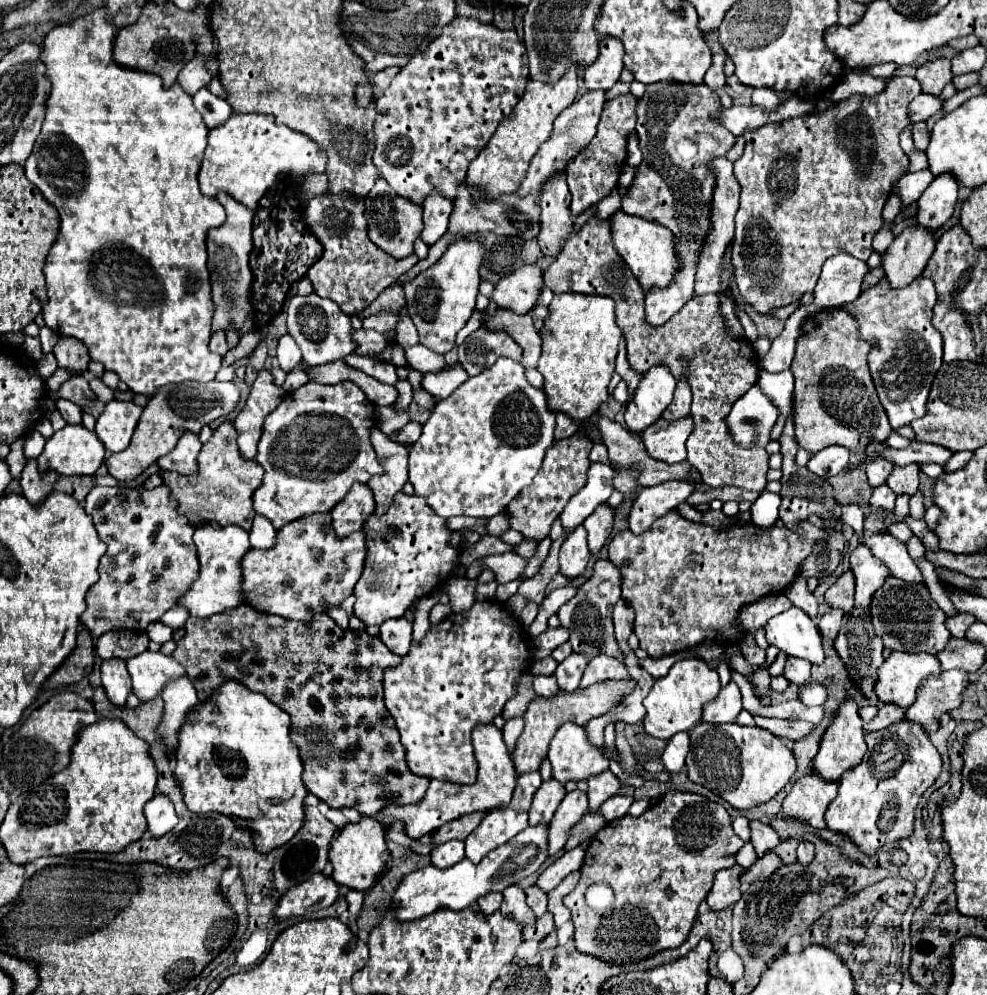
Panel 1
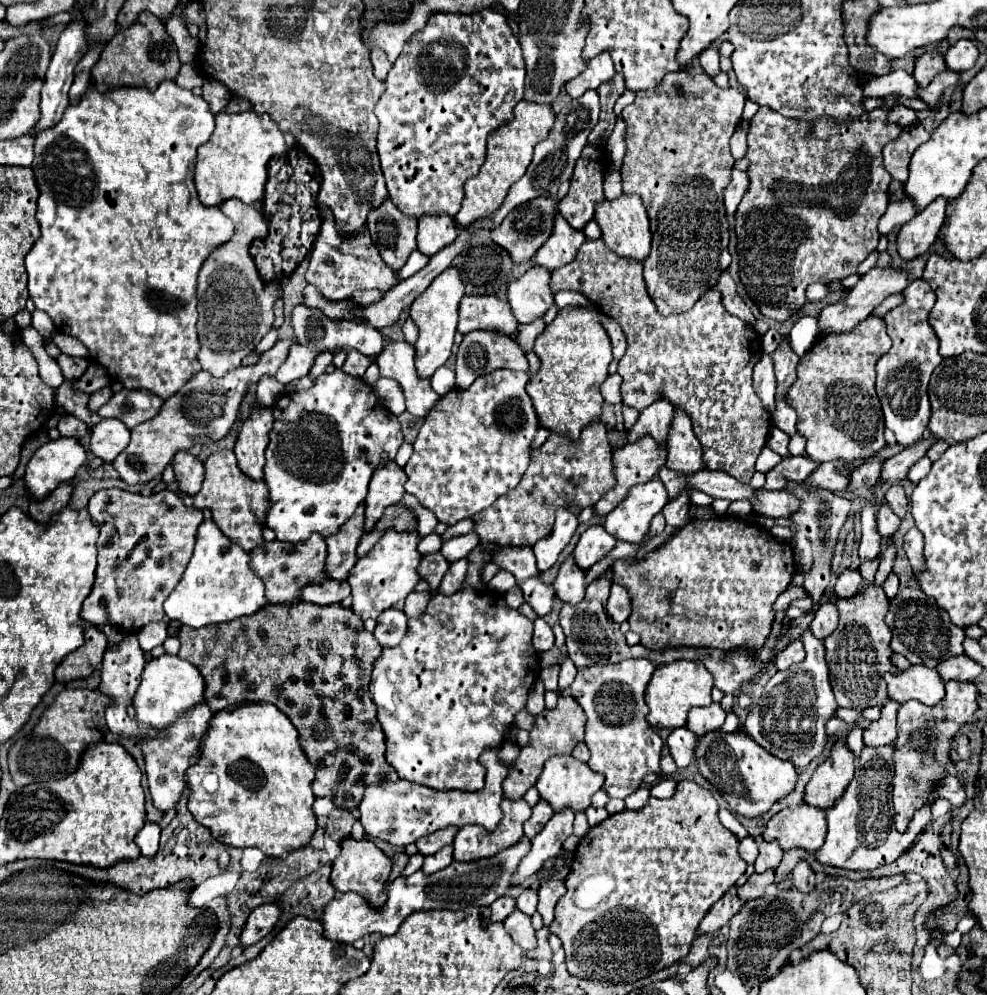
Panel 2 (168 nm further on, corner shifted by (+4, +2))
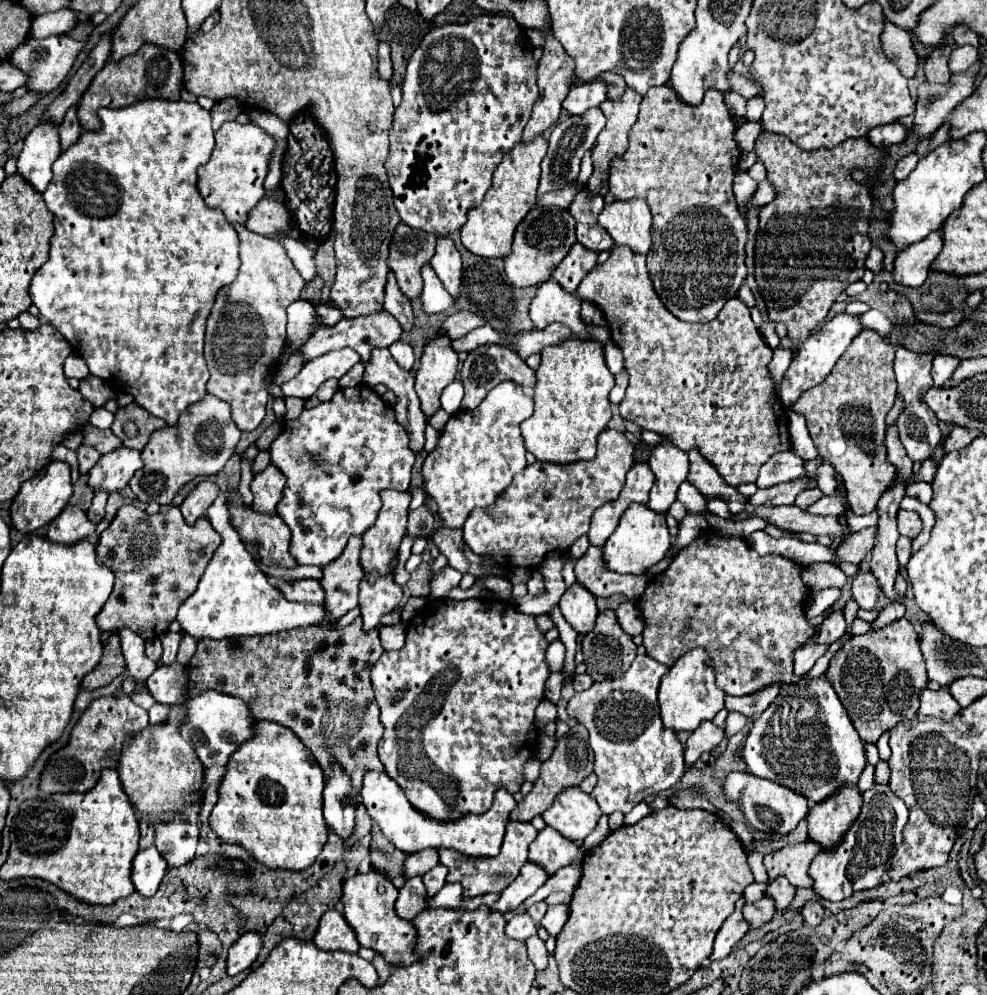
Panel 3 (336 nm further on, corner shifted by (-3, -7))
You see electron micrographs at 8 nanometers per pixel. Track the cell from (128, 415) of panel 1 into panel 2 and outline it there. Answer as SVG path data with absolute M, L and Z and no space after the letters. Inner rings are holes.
M102 419L92 427L90 451L104 463L112 463L130 443L130 431L116 419Z

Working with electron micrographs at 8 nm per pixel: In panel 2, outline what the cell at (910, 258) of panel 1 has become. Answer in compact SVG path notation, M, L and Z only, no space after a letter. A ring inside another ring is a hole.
M882 267L882 269L870 269L866 275L860 277L860 281L848 291L848 297L846 299L840 299L836 303L830 303L826 305L820 315L818 315L818 331L822 335L840 335L840 333L850 333L860 321L864 321L872 309L882 303L888 295L892 293L900 293L904 291L908 285L908 279L906 279L906 273L900 271L900 269L890 269L890 267Z

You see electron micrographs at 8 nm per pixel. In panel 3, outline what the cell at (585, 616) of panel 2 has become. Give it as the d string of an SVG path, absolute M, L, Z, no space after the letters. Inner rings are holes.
M607 608L603 610L597 620L595 620L595 626L591 632L587 632L581 640L581 652L583 652L583 662L587 666L587 674L593 676L595 682L603 682L603 680L613 680L613 678L619 678L623 676L623 672L627 672L627 668L633 664L635 660L635 642L633 642L633 636L629 636L619 620L617 620L617 614L615 610Z

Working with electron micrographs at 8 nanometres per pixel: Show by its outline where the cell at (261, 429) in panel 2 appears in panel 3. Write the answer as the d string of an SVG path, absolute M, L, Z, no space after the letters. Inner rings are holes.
M269 464L265 470L257 472L251 482L255 510L273 514L283 488L285 488L285 476L281 474L279 468L275 468L275 464Z

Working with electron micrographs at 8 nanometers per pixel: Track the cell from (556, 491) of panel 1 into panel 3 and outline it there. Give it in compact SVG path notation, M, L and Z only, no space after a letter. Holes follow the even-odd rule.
M607 428L599 434L597 456L593 460L575 462L575 464L535 462L527 466L523 472L515 474L515 480L501 494L501 498L493 508L471 512L471 516L463 526L463 538L475 554L493 556L501 568L515 568L515 566L539 568L541 560L549 552L567 550L579 536L587 534L593 512L603 504L615 500L615 496L619 496L625 484L625 474L629 472L631 466L633 466L633 444L621 432Z

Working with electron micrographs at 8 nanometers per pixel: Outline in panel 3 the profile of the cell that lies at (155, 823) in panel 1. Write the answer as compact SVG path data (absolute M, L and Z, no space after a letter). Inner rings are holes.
M155 846L139 850L133 858L133 872L131 880L135 884L135 890L143 896L153 896L167 872L167 864L163 864L163 856L159 856L159 850Z

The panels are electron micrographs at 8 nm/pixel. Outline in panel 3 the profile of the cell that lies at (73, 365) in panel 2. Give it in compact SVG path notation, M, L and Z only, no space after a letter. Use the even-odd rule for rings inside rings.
M87 376L87 378L83 378L83 380L79 380L79 388L77 388L79 392L81 392L81 396L85 398L85 400L89 400L95 408L99 408L99 406L103 406L111 396L113 396L113 390L109 388L109 384L105 382L105 380L99 380L97 376Z

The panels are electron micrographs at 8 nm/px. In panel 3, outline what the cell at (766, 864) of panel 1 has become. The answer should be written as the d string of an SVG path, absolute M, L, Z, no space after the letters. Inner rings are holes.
M763 896L761 900L743 906L743 918L751 924L751 928L759 928L767 920L771 920L773 914L775 914L775 902L769 896Z

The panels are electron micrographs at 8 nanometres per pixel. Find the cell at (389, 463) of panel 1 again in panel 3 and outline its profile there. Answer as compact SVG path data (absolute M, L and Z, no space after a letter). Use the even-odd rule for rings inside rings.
M381 492L383 506L377 522L363 534L361 566L365 572L377 570L381 576L389 572L389 562L401 544L407 526L407 514L411 504L409 492Z

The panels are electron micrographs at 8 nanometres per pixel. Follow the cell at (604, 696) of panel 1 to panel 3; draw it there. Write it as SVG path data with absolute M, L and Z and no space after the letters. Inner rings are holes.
M577 724L577 726L573 726L569 730L567 736L563 736L563 738L557 740L557 746L555 746L551 758L547 758L541 764L541 774L533 782L531 792L523 796L523 800L515 806L515 810L511 812L509 818L511 820L523 820L523 822L533 820L535 816L543 814L551 806L553 798L563 788L567 788L567 786L579 786L581 780L583 780L583 776L587 776L591 772L593 772L593 752L591 752L591 746L589 746L589 740L587 740L587 730L581 724Z

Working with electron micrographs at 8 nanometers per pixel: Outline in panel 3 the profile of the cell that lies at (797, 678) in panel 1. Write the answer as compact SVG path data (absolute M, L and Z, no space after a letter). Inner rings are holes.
M811 642L807 646L801 646L797 652L795 652L795 664L793 664L793 676L799 678L803 674L807 674L813 664L817 662L819 656L823 656L827 650L827 646L823 644L817 644L817 642Z

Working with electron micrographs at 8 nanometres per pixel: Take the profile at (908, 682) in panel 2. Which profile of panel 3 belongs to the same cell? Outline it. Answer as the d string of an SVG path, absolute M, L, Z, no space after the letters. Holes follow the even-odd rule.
M925 688L919 694L919 702L921 702L919 714L925 714L925 716L937 716L937 718L949 720L959 712L959 704L953 700L949 690L945 688L939 688L939 690Z

